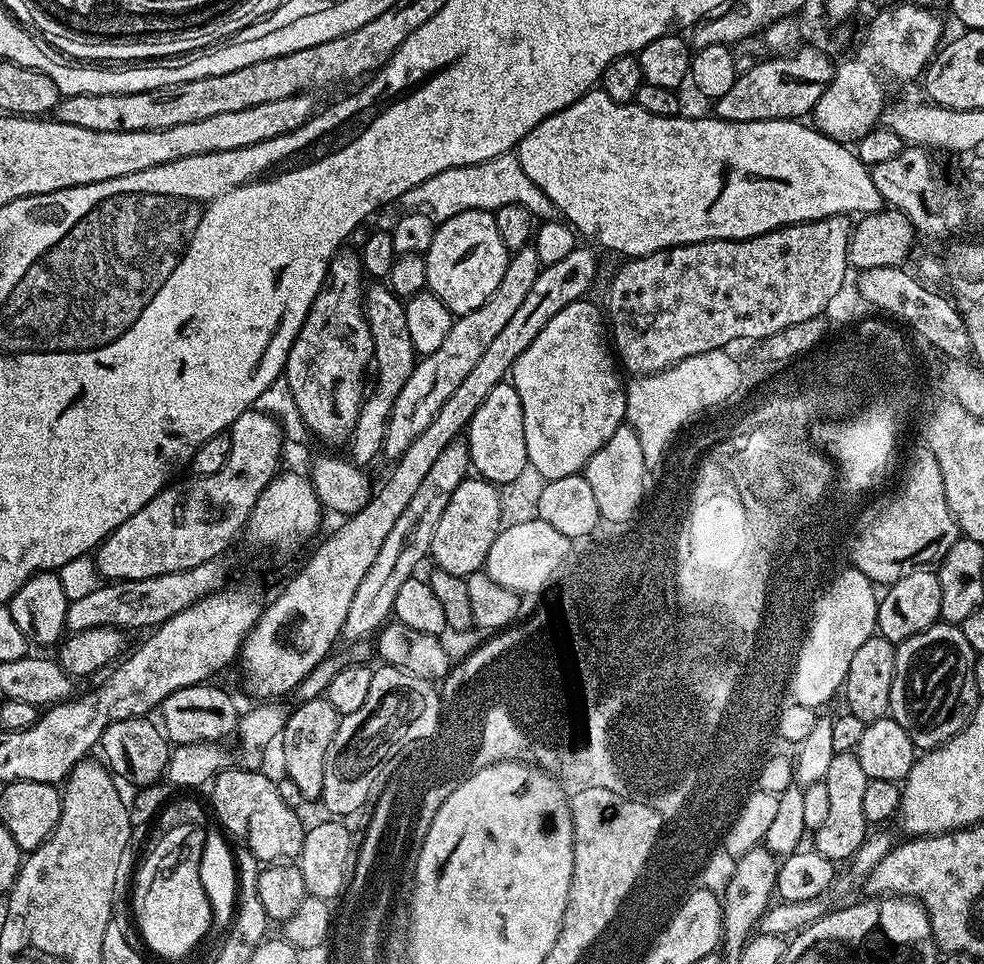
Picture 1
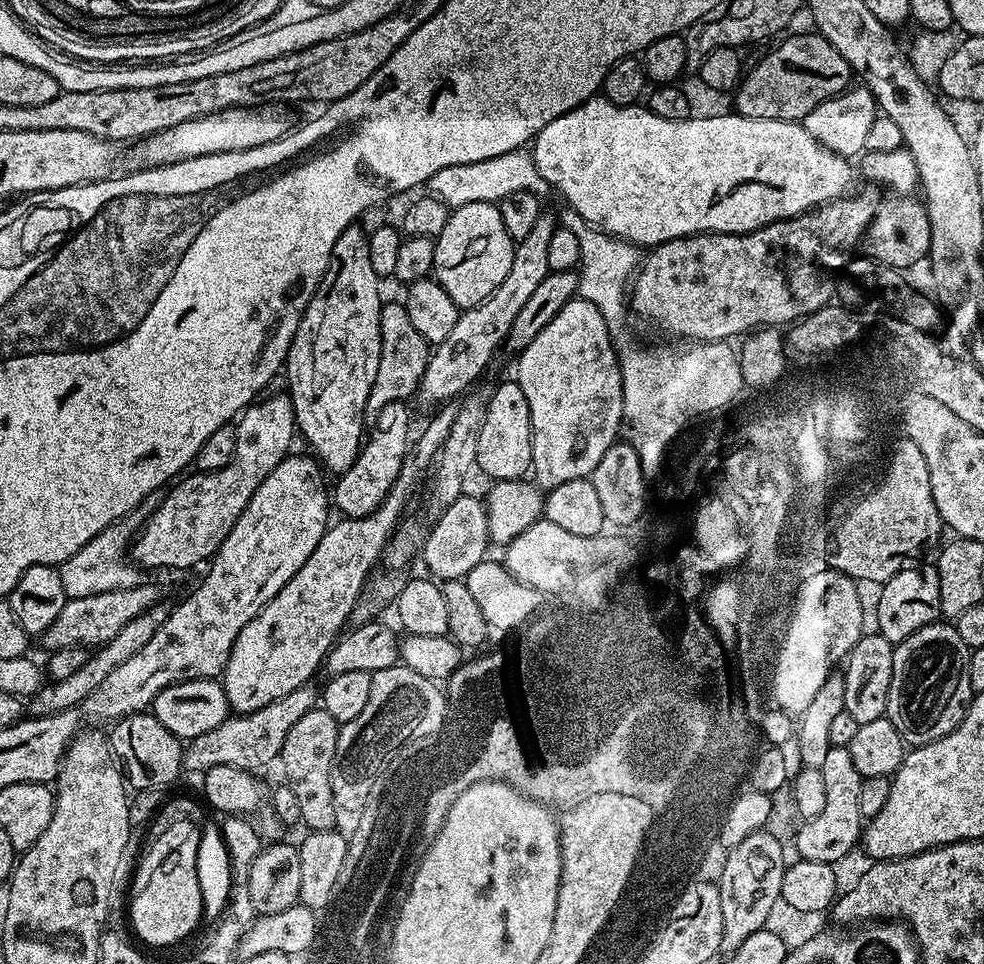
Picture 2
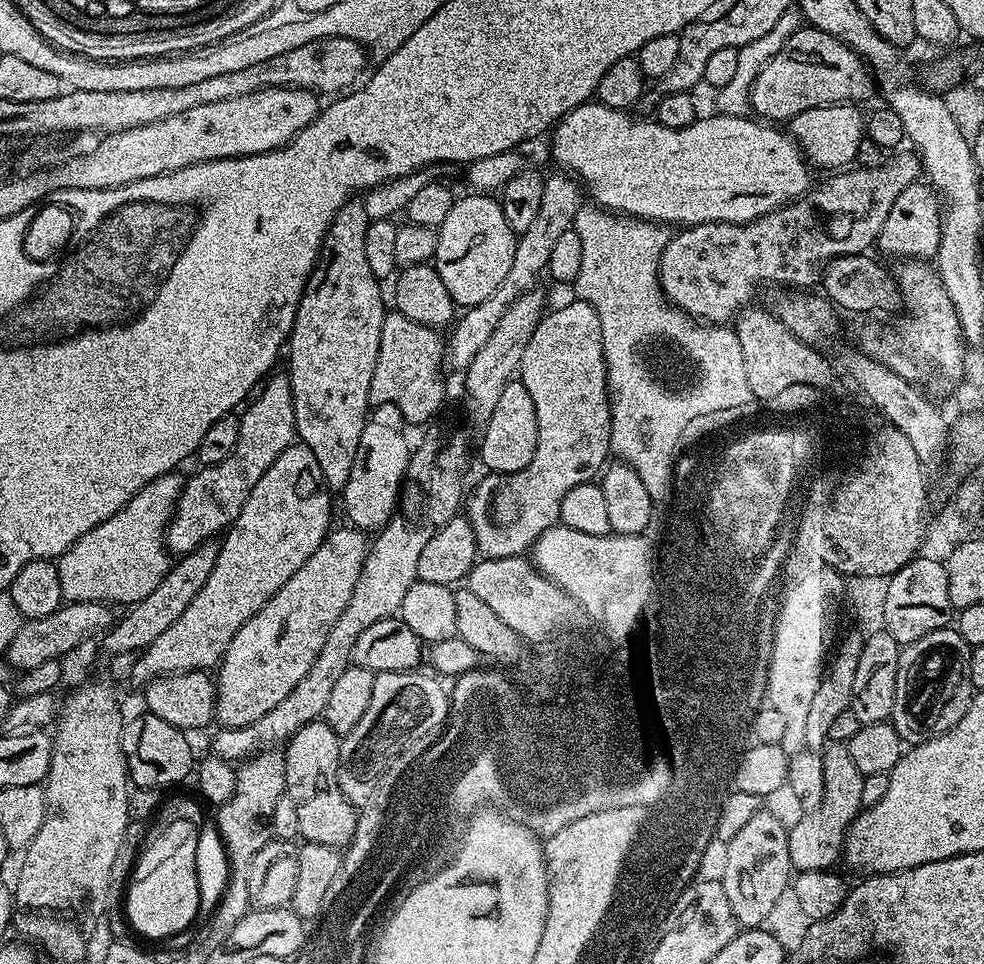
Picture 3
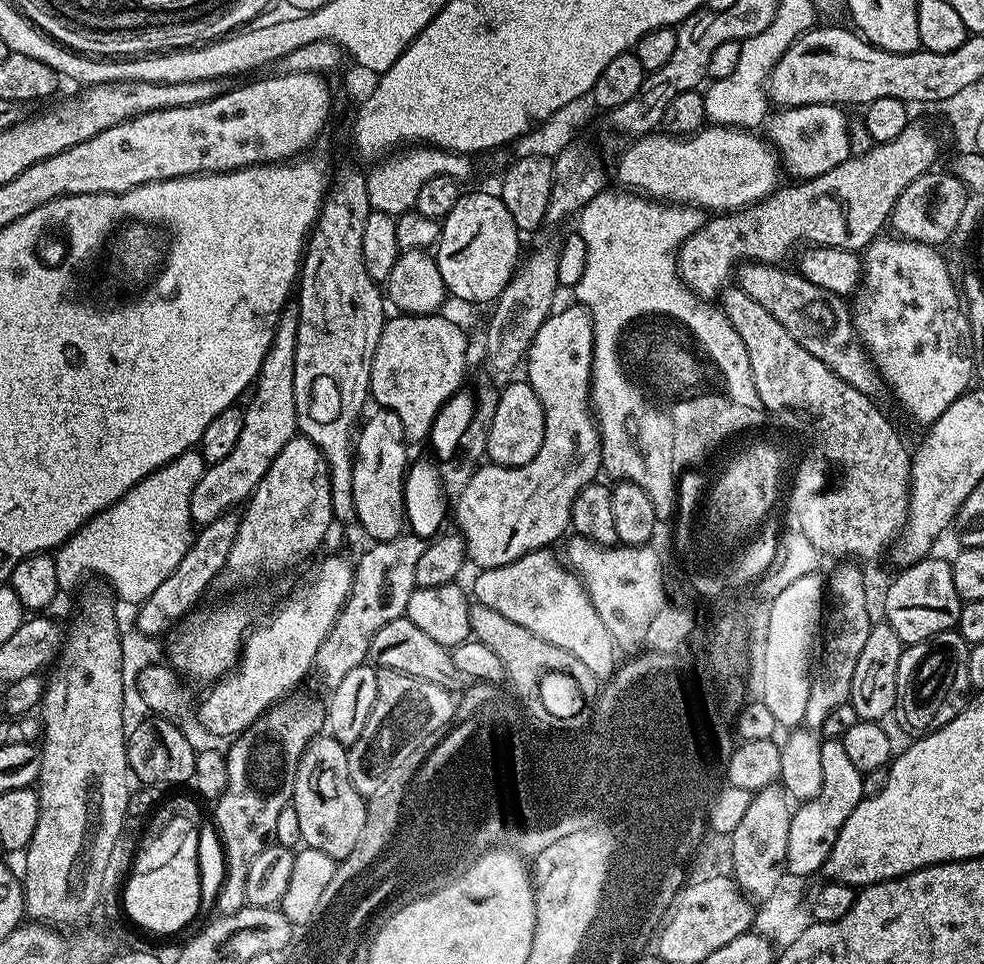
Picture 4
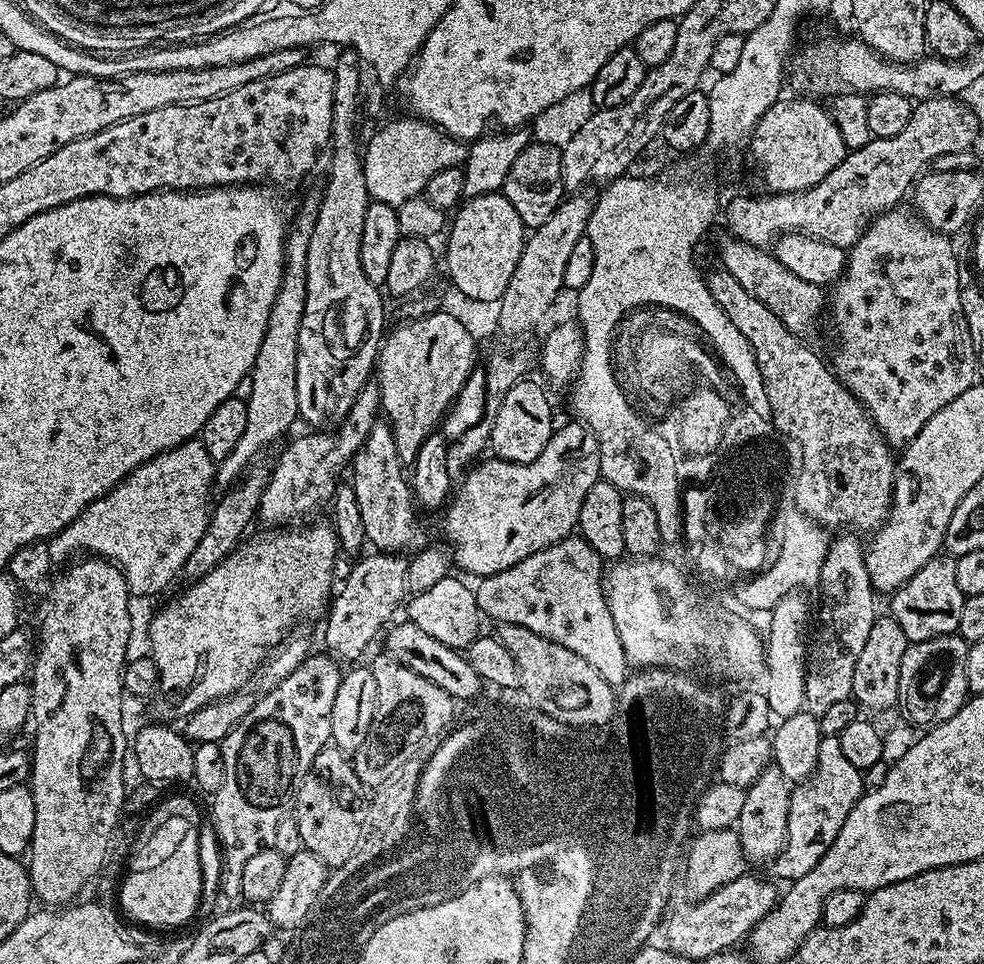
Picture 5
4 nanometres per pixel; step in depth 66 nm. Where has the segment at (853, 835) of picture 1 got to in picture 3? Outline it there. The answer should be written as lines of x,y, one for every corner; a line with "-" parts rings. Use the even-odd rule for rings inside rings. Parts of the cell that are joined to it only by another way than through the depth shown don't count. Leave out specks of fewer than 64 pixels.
829,743
822,752
822,778
824,793
817,808
805,811
804,817
788,828
788,845
793,869
801,872
831,869
835,860
841,859
844,851
844,839
848,837
848,828
862,811
862,782
864,775
854,766
847,744

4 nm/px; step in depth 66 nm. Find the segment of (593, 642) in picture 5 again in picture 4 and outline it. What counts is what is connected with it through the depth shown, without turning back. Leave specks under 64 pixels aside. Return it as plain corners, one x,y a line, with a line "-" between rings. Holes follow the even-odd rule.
552,550
528,552
512,564
485,568
475,574
476,581
470,587
475,603
490,606
490,610
498,610
502,618
526,626
530,634
538,634
538,638
570,650
601,682
607,682
618,671
618,649
610,630
606,630
606,622
602,622
598,610
594,610
584,583
571,568
558,562
557,553
555,556

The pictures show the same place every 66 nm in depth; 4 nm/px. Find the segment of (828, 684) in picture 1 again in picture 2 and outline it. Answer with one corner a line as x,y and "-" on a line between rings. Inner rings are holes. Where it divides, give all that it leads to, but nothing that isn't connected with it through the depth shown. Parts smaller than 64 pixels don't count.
830,570
826,575
803,577
798,592
795,591
793,609
789,615
788,628
783,636
786,641
784,656
782,656
782,666
778,672
778,698
780,702
790,708
790,710
801,710
804,714
807,707
814,702
814,697
822,688
825,680
831,675
832,664
838,660
847,659
852,652
853,646
860,641
864,635
864,606
858,592
859,585
844,573
836,574

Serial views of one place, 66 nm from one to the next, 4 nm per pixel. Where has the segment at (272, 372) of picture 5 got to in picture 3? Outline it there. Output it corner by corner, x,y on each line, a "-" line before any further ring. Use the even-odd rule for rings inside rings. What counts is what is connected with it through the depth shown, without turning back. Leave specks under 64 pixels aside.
287,374
276,375
269,375
263,381
259,389
260,397
258,392
255,399
243,409
238,446
234,446
230,458
201,467
201,472
185,479
184,489
168,523
166,547
169,553
181,557
208,540
216,540
236,521
242,506
246,506
246,498
250,498
250,490
254,490
262,474
274,466
278,454
282,454
282,450
289,448
297,439
292,383

